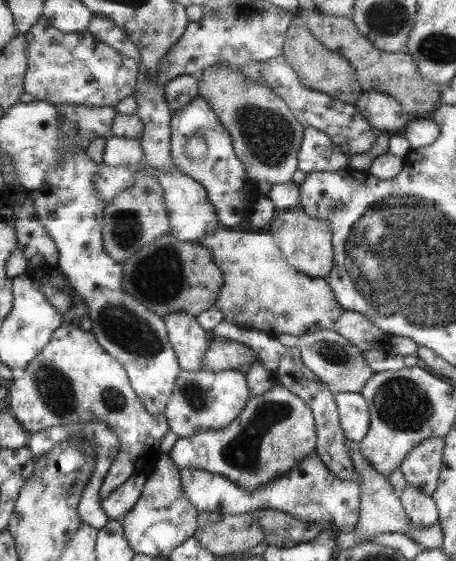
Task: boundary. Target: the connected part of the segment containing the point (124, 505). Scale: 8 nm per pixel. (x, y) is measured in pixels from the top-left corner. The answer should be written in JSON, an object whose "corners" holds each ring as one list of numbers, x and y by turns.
{"corners":[[142,472,131,476,110,494,103,496,101,507,108,515,109,520,120,520,127,512,132,510,140,498,147,476]]}

